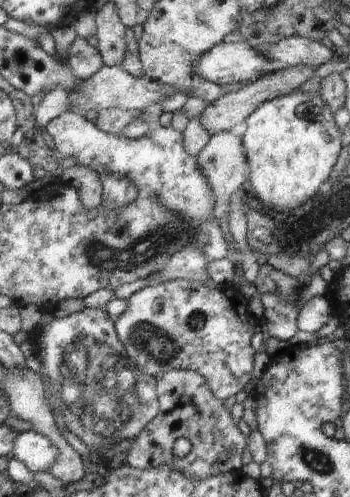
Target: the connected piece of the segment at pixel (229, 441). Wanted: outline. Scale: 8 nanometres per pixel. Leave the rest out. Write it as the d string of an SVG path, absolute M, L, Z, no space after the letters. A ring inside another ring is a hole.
M172 370L158 379L156 393L160 413L133 437L124 462L143 470L171 465L194 481L241 468L237 454L245 450L246 438L235 428L236 422L223 408L223 402L210 391L199 373ZM179 438L186 438L190 444L188 454L182 458L173 452L173 446Z

